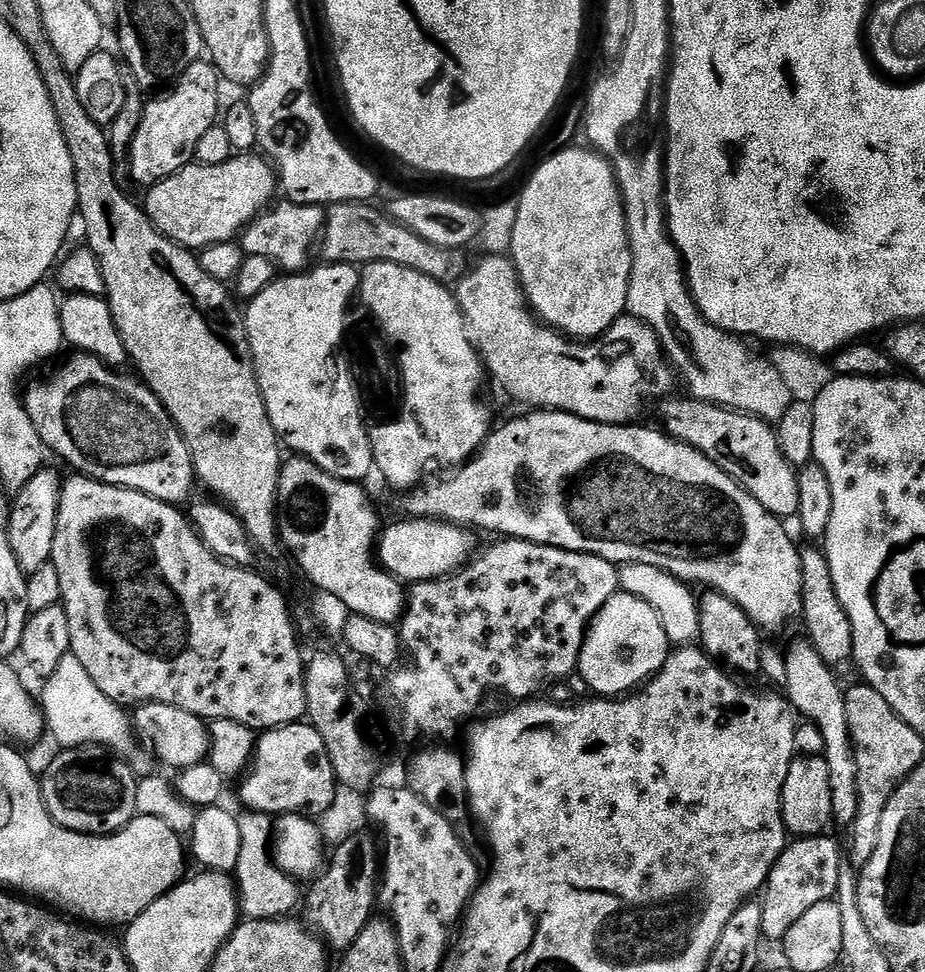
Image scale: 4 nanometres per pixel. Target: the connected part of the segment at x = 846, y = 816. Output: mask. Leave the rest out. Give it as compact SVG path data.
M800 638L788 648L788 657L784 660L784 684L788 687L786 699L797 713L800 712L805 717L807 723L813 724L822 734L824 751L822 753L824 761L830 766L830 798L832 799L832 818L838 825L845 824L851 826L856 823L858 812L858 786L856 782L856 750L852 746L852 735L846 722L846 710L844 709L844 692L840 684L836 681L833 669L825 663L824 659L814 650L814 646L808 643L807 639Z

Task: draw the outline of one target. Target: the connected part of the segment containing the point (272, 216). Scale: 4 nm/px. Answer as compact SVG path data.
M285 199L284 204L273 203L248 223L240 233L238 243L245 256L267 258L284 274L295 274L309 267L308 259L312 256L312 243L317 243L324 230L325 209L318 204L296 204Z

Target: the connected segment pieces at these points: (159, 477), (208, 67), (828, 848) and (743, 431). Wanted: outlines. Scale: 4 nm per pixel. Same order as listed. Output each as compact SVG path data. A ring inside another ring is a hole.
M72 354L72 357L65 362L60 368L57 376L52 376L49 380L44 380L41 384L36 384L27 393L23 393L22 399L24 409L30 414L30 422L34 422L34 426L38 429L38 434L42 437L45 449L49 453L52 452L56 456L61 456L66 463L72 467L77 473L89 476L91 480L100 480L103 484L113 484L119 488L129 488L130 490L138 490L147 496L158 498L167 504L183 505L183 500L192 492L192 487L197 487L198 477L196 468L192 465L192 455L186 446L186 442L182 438L182 434L176 429L176 423L170 418L170 414L166 410L166 406L162 406L160 399L153 394L143 380L135 375L123 376L123 371L110 368L107 364L101 362L96 356L87 354Z
M201 58L194 61L175 81L174 87L168 90L173 92L165 91L160 94L165 96L157 100L149 99L145 103L142 122L138 122L136 127L130 153L134 183L143 186L157 184L159 180L165 180L170 174L193 163L202 134L213 128L221 115L220 84L220 73L207 59Z
M828 834L793 839L774 862L762 889L763 939L783 941L790 926L794 926L794 922L798 922L798 918L802 918L810 906L833 899L838 890L841 863L840 848Z
M684 394L675 396L659 401L663 431L673 440L680 440L706 454L710 462L717 464L749 494L758 498L770 514L781 518L795 517L798 510L798 472L790 462L786 462L782 446L778 446L775 427L769 421L746 412L708 404L705 400L694 400Z

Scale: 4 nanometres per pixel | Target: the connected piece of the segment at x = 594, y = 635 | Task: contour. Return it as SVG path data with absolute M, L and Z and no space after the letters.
M615 592L598 610L598 614L588 626L588 632L584 636L584 645L580 651L580 667L578 676L584 679L584 684L589 688L589 693L600 698L619 698L625 694L631 694L641 686L648 683L656 673L662 670L670 655L670 641L666 630L662 630L662 622L658 614L642 598L638 598L629 592Z

